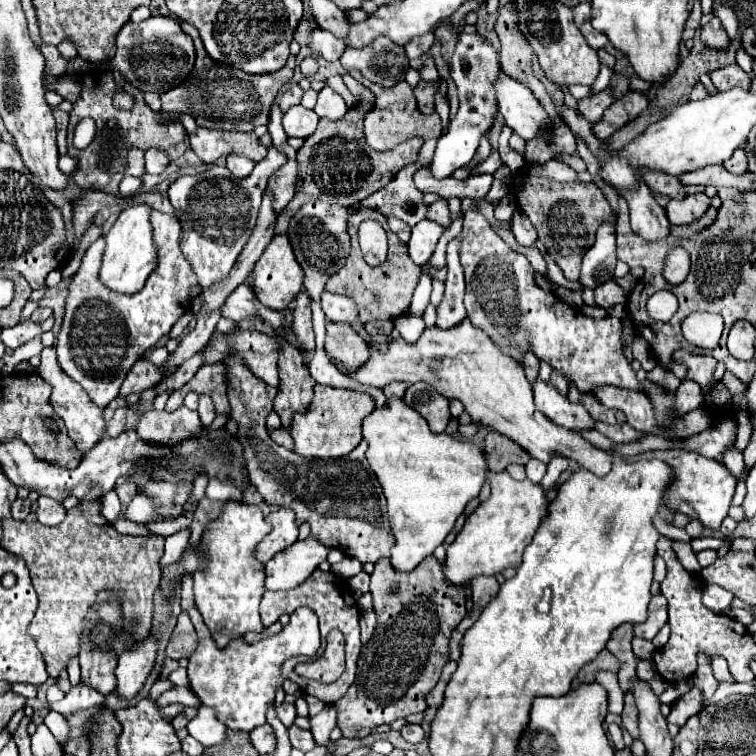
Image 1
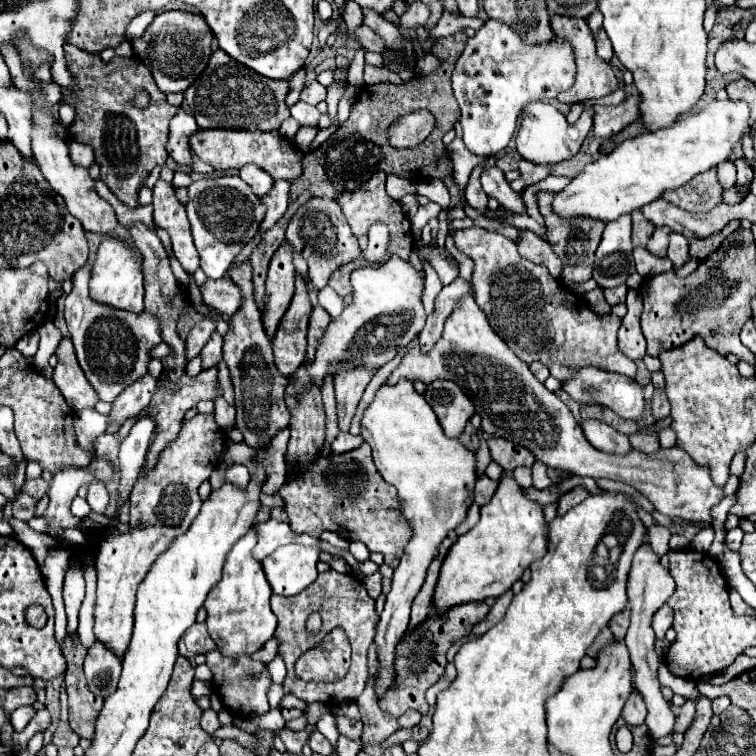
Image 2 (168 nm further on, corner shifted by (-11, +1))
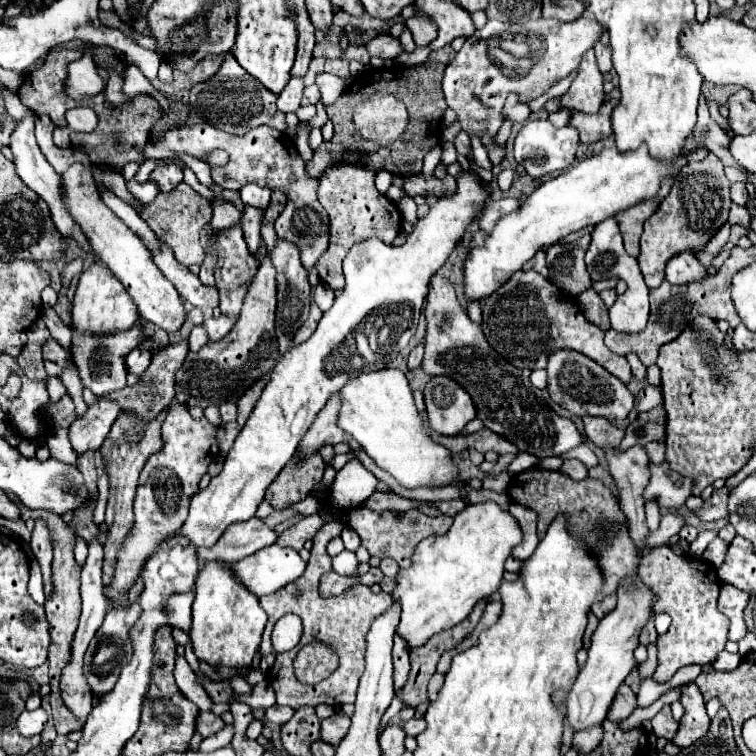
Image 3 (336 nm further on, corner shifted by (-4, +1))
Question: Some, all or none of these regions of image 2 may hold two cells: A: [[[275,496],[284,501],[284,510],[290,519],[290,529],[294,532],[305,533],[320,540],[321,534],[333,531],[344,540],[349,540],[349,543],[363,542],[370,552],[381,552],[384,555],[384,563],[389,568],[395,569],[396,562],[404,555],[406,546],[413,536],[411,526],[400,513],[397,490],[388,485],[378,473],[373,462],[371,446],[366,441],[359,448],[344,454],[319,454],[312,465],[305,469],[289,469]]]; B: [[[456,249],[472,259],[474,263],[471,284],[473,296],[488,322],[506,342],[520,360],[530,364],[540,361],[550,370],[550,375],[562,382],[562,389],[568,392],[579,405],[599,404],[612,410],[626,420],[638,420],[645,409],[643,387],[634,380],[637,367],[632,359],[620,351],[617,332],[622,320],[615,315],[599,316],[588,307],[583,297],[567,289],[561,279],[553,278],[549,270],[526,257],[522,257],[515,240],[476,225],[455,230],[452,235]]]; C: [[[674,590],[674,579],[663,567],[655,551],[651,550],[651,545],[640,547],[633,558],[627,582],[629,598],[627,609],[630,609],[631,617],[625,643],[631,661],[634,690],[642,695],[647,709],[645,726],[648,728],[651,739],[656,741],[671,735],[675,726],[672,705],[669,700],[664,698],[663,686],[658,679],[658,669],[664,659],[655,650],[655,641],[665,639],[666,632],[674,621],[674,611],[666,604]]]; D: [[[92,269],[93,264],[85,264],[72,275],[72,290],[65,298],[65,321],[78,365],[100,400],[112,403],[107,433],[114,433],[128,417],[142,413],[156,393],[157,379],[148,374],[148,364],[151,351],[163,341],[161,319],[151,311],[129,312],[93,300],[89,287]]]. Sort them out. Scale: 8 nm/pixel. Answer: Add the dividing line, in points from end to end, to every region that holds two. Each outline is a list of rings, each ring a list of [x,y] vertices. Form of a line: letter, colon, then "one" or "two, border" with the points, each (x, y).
A: one
B: two, border (633, 379), (621, 373), (593, 366), (585, 366), (562, 383)
C: two, border (665, 604), (653, 614), (650, 622), (654, 636), (657, 639)
D: two, border (147, 373), (130, 383), (113, 402)

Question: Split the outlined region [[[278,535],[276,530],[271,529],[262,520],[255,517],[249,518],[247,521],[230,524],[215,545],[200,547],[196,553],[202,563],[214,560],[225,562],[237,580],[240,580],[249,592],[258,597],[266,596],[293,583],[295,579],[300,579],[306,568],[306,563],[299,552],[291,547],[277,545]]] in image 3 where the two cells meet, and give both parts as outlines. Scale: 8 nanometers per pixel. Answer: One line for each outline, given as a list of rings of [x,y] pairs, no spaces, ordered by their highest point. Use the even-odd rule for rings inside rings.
[[[258,518],[233,523],[223,531],[212,547],[200,547],[196,551],[200,561],[218,560],[231,564],[252,556],[261,548],[276,544],[279,533]]]
[[[272,544],[240,562],[228,564],[233,575],[255,596],[266,596],[300,579],[306,563],[293,548]]]

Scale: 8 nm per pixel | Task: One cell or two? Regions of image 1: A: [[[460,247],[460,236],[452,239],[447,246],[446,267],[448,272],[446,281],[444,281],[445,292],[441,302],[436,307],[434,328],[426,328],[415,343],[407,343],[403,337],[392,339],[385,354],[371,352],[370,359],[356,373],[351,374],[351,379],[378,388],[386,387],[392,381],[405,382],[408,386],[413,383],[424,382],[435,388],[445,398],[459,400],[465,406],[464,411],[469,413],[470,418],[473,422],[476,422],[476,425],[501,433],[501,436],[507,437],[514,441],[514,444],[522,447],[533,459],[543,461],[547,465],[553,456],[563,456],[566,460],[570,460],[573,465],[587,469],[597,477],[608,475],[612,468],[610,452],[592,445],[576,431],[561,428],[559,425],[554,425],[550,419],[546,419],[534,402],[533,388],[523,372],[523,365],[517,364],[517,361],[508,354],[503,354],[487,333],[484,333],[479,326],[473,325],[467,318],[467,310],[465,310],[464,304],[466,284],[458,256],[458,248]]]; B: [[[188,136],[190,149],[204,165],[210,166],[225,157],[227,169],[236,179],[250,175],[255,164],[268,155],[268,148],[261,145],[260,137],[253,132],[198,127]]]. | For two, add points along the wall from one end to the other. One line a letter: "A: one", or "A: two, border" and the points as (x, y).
A: two, border (466, 317), (452, 326), (434, 328)
B: two, border (226, 158), (230, 154), (236, 154), (248, 157), (255, 163)

